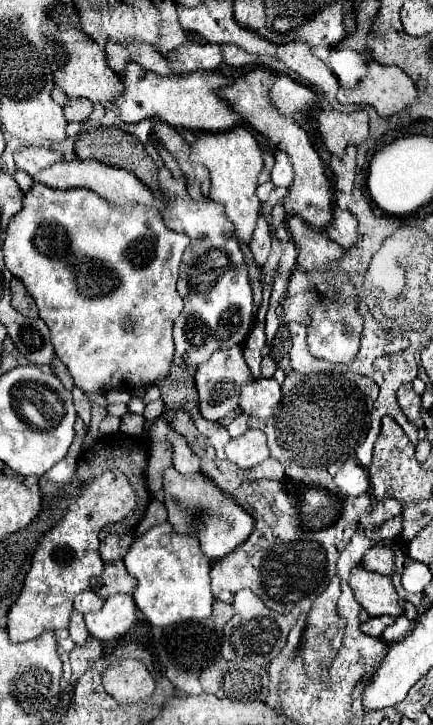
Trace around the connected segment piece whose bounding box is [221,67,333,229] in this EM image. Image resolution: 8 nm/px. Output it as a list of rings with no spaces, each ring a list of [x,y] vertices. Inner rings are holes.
[[[255,67],[253,71],[239,75],[233,85],[221,89],[221,97],[225,97],[233,105],[233,109],[249,121],[249,125],[253,123],[255,131],[269,137],[271,143],[277,143],[279,151],[285,151],[289,155],[289,161],[291,161],[293,171],[295,171],[295,179],[293,179],[293,185],[289,187],[287,197],[283,199],[285,213],[287,215],[299,215],[313,229],[325,229],[331,223],[331,217],[333,217],[331,215],[331,211],[333,211],[331,183],[323,173],[321,159],[315,153],[315,149],[311,147],[305,129],[301,129],[301,125],[297,125],[295,121],[291,121],[289,117],[279,113],[277,105],[271,101],[269,91],[271,91],[273,83],[275,83],[275,79],[271,77],[269,71]]]

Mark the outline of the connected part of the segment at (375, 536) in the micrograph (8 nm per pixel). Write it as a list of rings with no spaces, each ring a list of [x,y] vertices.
[[[397,515],[397,517],[393,517],[393,519],[389,519],[389,521],[385,521],[383,525],[378,528],[375,528],[371,532],[365,532],[366,536],[374,541],[382,541],[385,539],[395,539],[399,533],[401,533],[401,523],[403,523],[403,519],[401,519],[401,515]]]

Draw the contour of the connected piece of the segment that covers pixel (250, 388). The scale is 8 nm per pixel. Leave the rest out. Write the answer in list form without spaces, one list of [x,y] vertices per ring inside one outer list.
[[[251,379],[241,387],[239,407],[251,417],[265,419],[281,399],[281,387],[275,379]]]

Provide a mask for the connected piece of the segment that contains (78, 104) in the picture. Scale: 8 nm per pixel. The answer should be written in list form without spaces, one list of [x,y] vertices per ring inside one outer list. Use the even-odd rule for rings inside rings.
[[[67,99],[67,103],[63,105],[65,111],[65,119],[71,121],[85,121],[91,111],[93,111],[93,103],[87,99]]]

